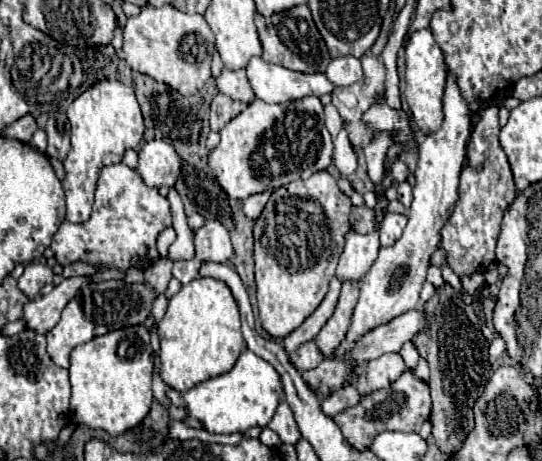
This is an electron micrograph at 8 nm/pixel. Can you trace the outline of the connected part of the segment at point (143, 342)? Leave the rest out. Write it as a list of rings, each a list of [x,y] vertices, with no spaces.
[[[144,325],[110,331],[78,345],[70,355],[72,421],[90,429],[102,429],[110,435],[122,435],[122,431],[136,427],[150,413],[154,401],[152,371],[154,357],[150,333]]]

